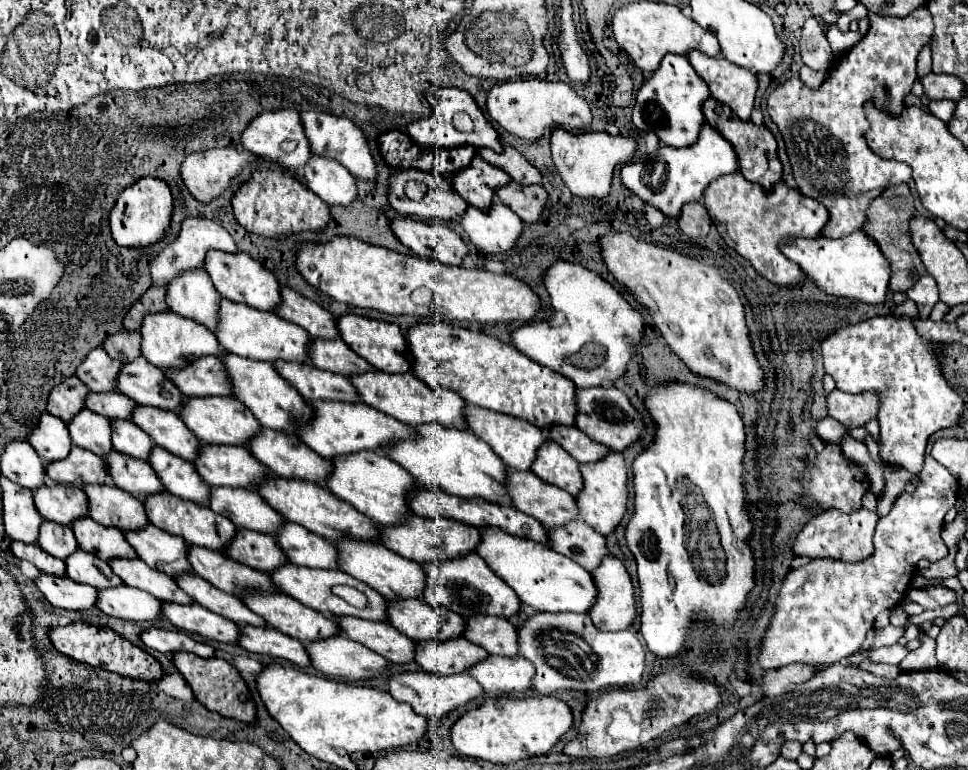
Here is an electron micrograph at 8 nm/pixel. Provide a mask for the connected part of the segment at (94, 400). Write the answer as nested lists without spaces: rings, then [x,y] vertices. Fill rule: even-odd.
[[[111,390],[107,394],[87,394],[87,402],[85,408],[95,410],[95,414],[101,414],[105,418],[131,418],[131,412],[135,408],[135,402],[131,402],[131,398],[123,396],[117,390]]]

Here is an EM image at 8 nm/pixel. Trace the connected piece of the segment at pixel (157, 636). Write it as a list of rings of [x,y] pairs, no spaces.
[[[145,628],[141,632],[141,642],[147,648],[153,648],[163,654],[173,654],[173,652],[193,652],[201,658],[211,658],[215,656],[215,650],[209,644],[197,642],[189,638],[185,632],[175,632],[175,630],[161,630],[161,628]]]

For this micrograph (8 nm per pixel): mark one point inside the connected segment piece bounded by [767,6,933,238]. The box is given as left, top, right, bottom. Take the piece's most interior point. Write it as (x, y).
(837, 167)

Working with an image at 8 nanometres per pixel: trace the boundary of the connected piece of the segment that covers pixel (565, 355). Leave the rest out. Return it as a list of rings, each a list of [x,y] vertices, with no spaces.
[[[553,262],[543,272],[543,284],[549,292],[553,310],[565,314],[565,324],[557,328],[535,322],[523,324],[511,332],[513,346],[533,362],[563,374],[577,388],[601,386],[621,378],[631,360],[631,350],[625,348],[625,338],[643,338],[643,316],[599,274],[575,262]]]

